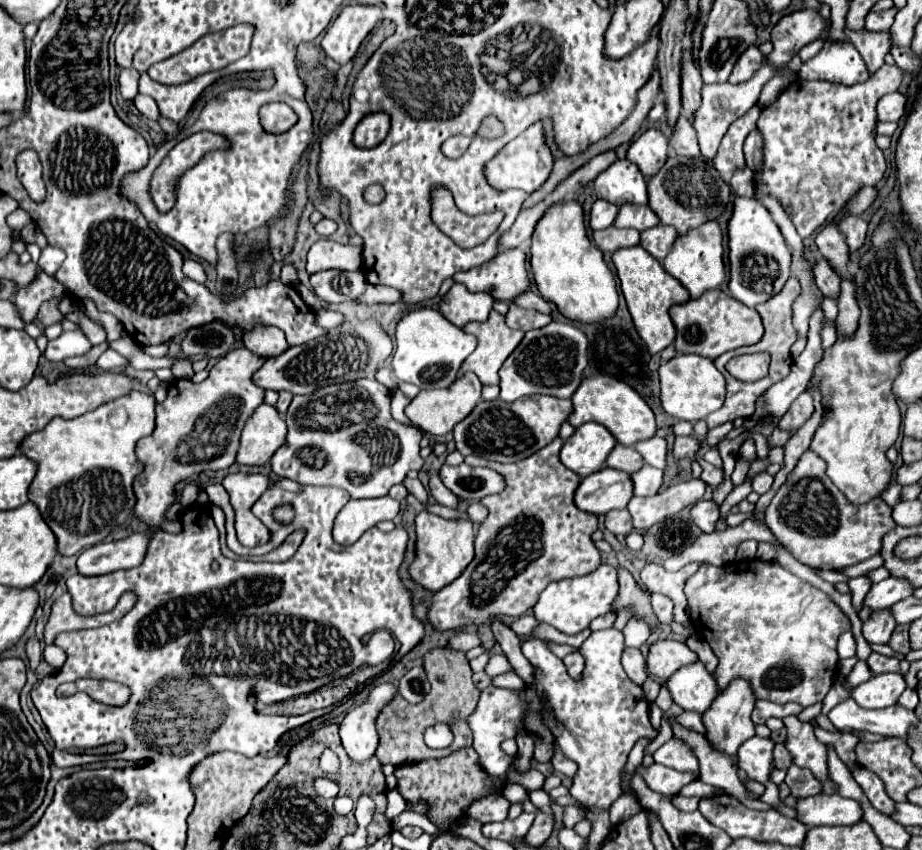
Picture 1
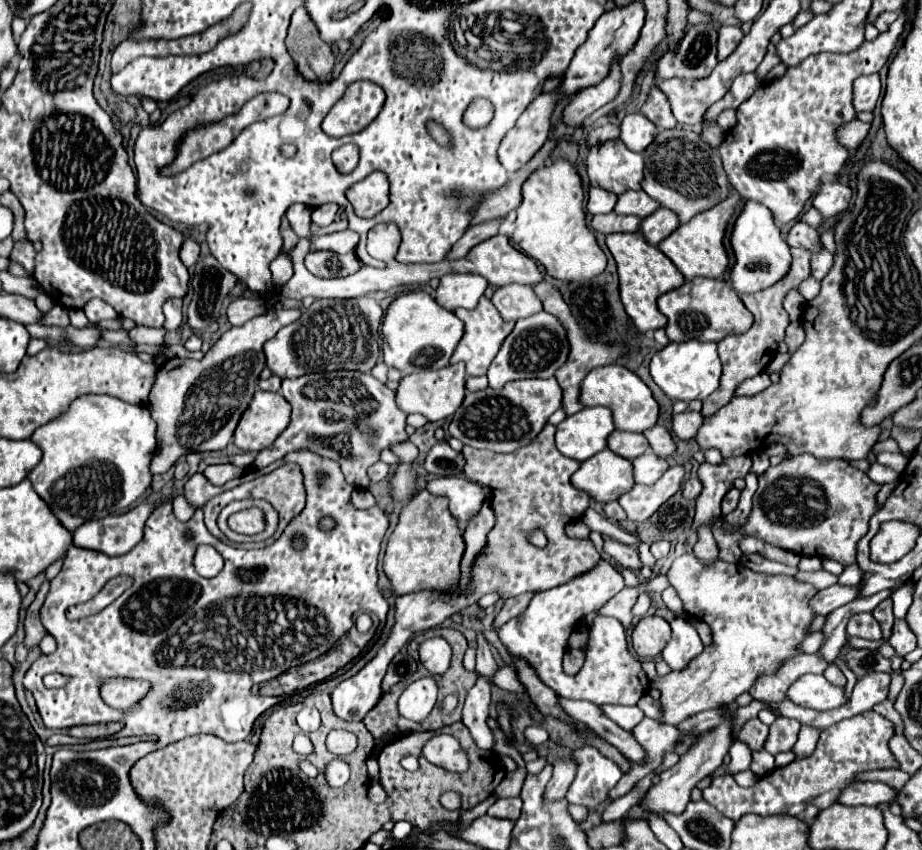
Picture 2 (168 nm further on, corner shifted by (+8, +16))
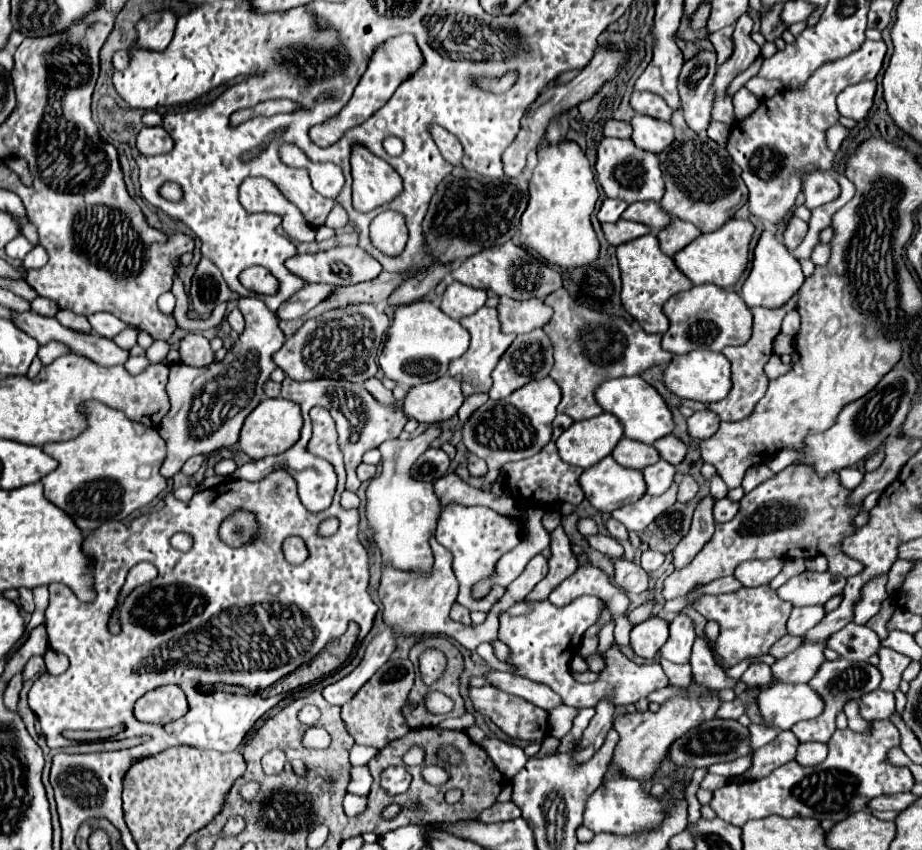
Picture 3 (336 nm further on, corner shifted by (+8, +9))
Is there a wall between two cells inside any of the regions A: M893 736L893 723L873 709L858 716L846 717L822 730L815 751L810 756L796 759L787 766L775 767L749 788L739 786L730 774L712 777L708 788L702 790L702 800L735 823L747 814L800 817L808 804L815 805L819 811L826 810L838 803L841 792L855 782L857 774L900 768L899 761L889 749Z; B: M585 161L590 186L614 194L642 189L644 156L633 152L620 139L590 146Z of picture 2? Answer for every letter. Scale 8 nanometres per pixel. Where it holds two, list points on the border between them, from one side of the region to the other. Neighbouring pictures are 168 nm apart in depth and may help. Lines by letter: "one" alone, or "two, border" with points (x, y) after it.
A: one
B: one

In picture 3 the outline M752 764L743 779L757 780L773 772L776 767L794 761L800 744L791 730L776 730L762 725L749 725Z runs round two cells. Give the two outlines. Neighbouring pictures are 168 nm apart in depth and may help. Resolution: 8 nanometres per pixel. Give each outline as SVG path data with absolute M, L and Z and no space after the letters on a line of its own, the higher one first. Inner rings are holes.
M749 725L749 743L750 749L752 752L755 752L757 749L767 745L771 740L777 736L778 730L773 726L773 728L768 728L762 725Z
M778 730L770 743L752 752L752 764L743 779L757 780L773 772L776 767L794 761L800 744L791 730Z

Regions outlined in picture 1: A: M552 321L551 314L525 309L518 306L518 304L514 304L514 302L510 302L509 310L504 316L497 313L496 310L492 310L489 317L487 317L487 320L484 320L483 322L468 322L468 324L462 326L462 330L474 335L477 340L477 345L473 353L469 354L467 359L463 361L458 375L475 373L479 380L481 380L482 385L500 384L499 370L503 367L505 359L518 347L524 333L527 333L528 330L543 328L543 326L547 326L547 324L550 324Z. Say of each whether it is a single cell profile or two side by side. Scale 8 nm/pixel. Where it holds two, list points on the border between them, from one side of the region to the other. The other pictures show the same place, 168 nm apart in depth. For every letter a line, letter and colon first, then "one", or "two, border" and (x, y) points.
A: two, border (506, 315), (505, 322), (512, 329), (519, 329), (523, 333)

